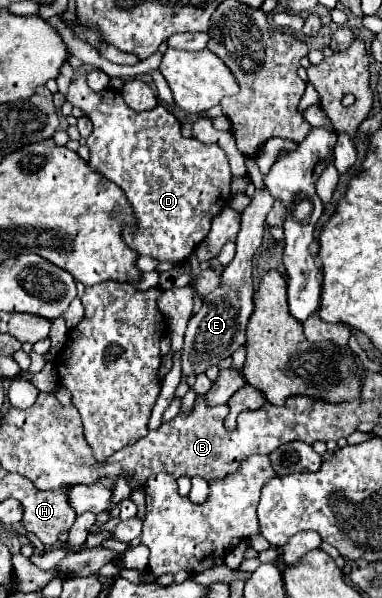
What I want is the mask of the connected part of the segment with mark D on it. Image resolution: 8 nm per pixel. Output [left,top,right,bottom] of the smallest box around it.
[67,73,233,261]

